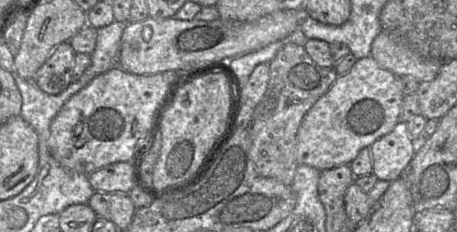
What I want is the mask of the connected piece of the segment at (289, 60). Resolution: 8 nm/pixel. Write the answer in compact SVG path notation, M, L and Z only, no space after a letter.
M288 43L278 51L269 63L267 89L255 106L250 122L250 158L259 175L291 186L299 166L296 135L300 124L308 110L330 89L337 77L334 67L326 68L316 64L304 46Z

